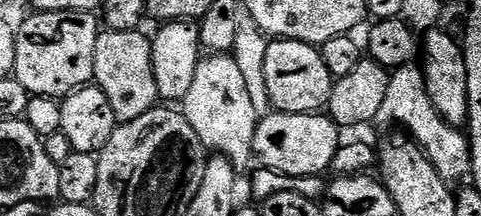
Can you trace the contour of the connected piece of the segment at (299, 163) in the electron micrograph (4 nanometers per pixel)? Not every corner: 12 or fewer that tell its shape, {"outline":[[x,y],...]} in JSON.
{"outline":[[318,113],[260,116],[252,151],[289,177],[326,174],[340,126]]}

